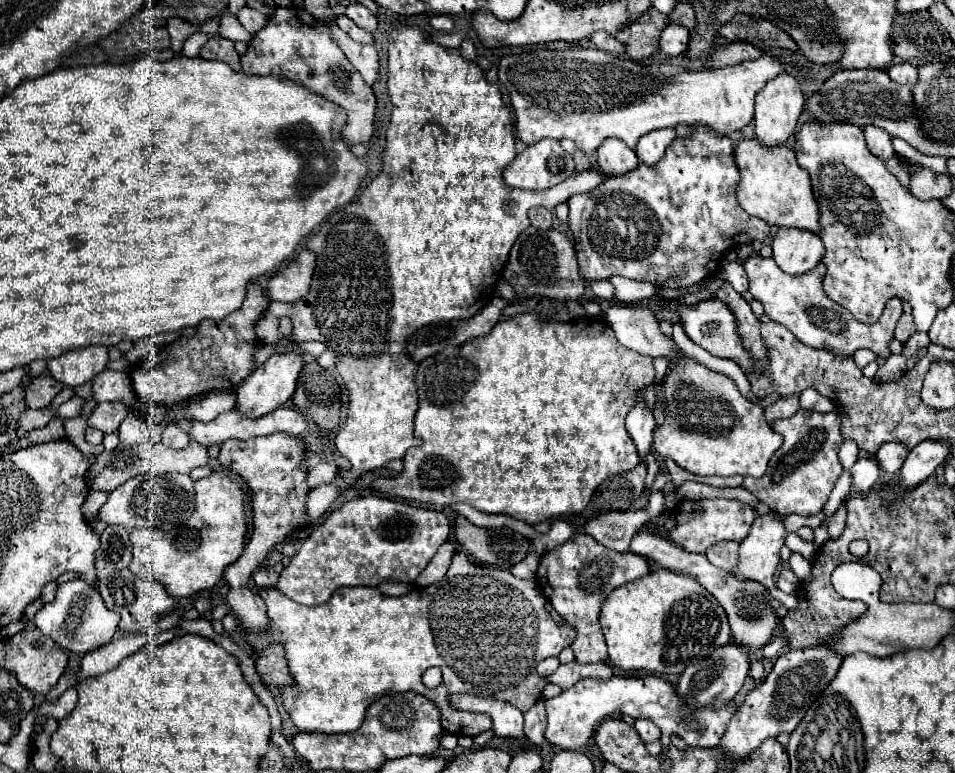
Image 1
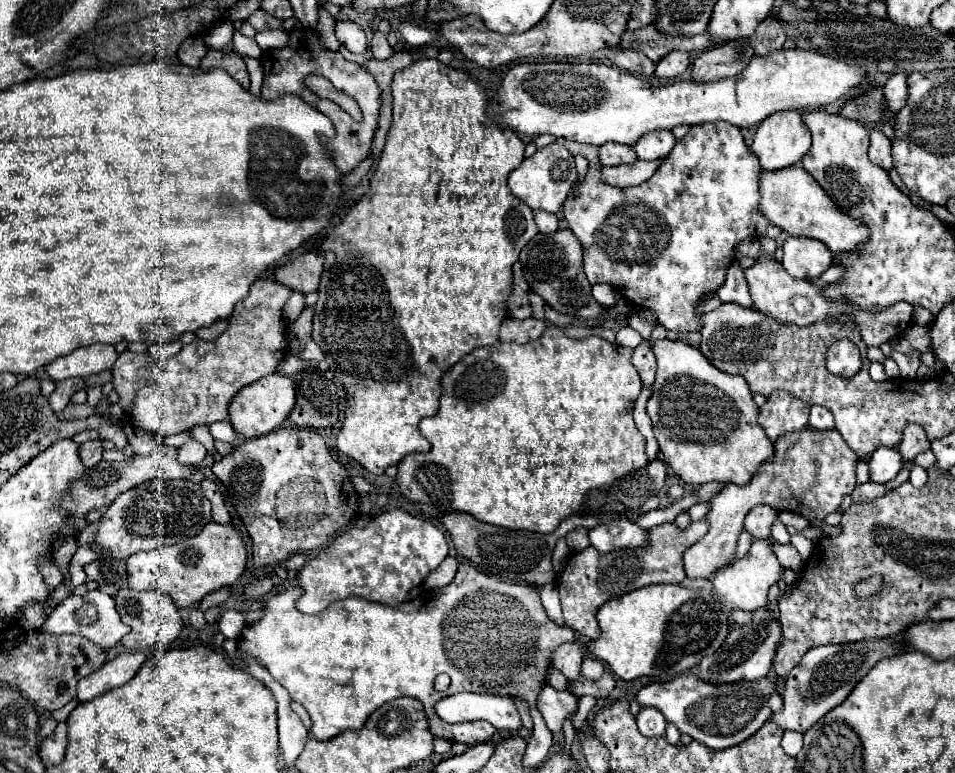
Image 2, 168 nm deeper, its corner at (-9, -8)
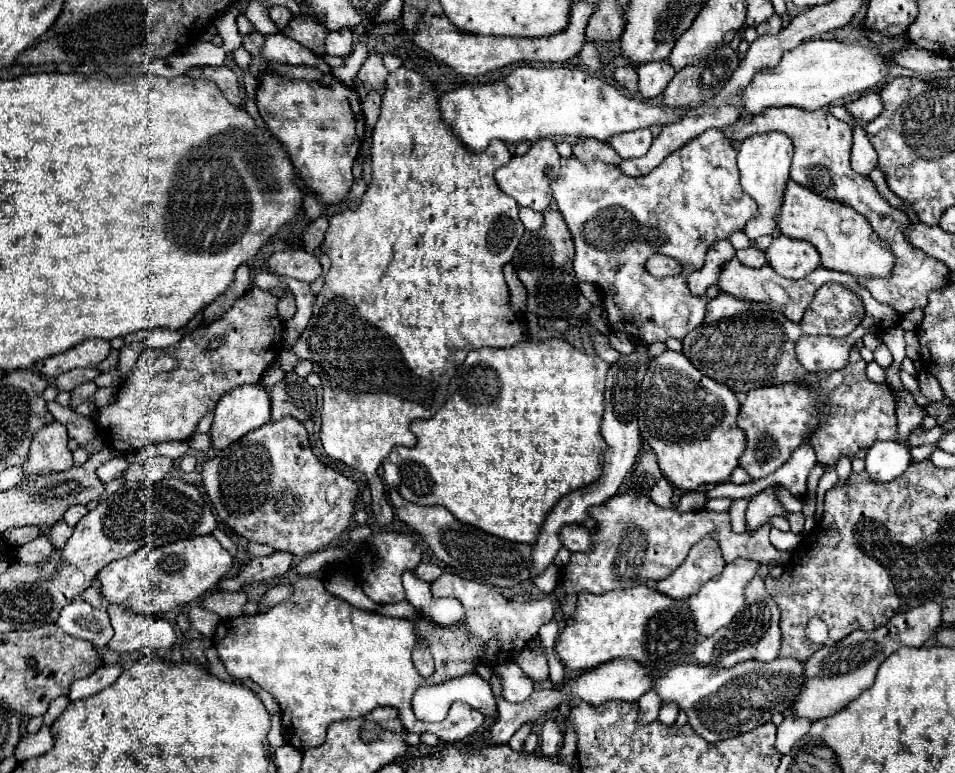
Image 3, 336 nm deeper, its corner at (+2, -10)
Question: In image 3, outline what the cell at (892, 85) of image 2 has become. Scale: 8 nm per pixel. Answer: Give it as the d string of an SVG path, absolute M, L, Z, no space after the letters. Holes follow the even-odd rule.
M866 92L858 100L846 104L846 108L852 116L856 116L860 120L866 120L866 122L872 122L876 116L880 116L882 106L884 104L882 104L878 92Z

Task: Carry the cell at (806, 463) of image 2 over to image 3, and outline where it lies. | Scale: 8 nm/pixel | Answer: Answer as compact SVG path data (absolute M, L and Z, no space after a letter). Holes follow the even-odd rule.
M716 534L706 536L690 548L686 560L666 578L658 582L662 594L670 598L688 598L700 590L700 586L720 574L726 562L722 558Z

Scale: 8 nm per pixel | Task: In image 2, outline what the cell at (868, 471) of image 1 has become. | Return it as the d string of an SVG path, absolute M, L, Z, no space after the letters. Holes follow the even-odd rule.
M879 446L869 460L869 470L871 470L871 482L877 484L887 484L893 480L899 470L903 468L903 456L899 454L897 448L889 446Z

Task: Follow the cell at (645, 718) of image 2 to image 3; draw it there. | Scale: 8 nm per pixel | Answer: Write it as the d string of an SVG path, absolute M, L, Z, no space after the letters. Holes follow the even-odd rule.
M646 692L640 700L638 700L638 724L640 726L648 726L656 720L660 710L660 698L656 696L656 692Z

